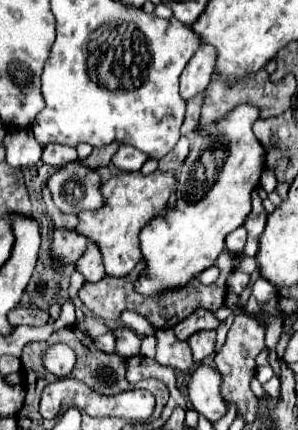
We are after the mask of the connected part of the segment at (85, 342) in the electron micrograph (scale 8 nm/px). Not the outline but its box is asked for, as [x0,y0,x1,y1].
[23,326,133,396]

